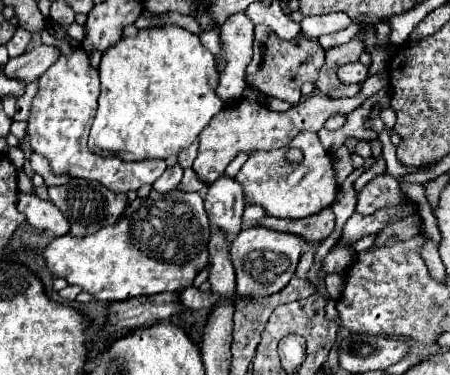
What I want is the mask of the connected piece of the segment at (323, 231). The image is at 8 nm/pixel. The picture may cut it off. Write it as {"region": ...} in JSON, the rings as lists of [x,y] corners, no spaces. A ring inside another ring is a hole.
{"region":[[[330,207],[322,209],[316,215],[304,217],[304,219],[274,219],[274,217],[262,217],[256,225],[274,229],[274,231],[284,231],[284,233],[294,233],[300,235],[302,239],[316,243],[324,237],[328,237],[334,231],[334,213]]]}

